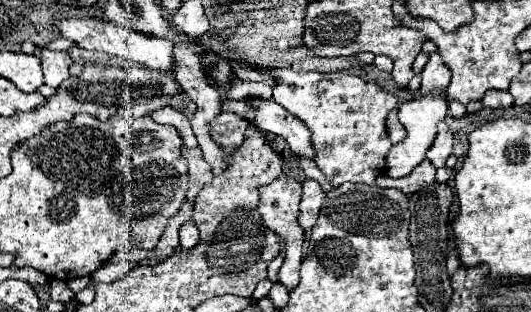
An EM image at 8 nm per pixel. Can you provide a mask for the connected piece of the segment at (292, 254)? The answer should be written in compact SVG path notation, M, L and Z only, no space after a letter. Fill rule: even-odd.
M281 173L273 183L259 187L259 203L257 211L265 221L267 229L275 231L279 239L285 241L285 261L279 269L279 281L291 291L295 283L299 283L299 267L303 261L303 227L299 227L299 201L301 201L301 181L287 173Z

